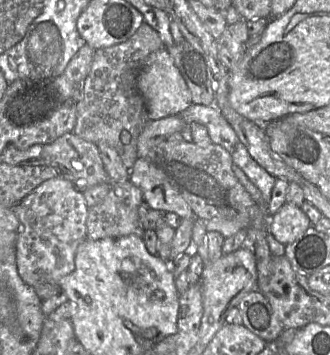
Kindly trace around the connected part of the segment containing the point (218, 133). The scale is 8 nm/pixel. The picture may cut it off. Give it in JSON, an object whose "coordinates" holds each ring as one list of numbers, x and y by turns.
{"coordinates":[[191,104,186,110,178,114,185,123,193,122,204,125,214,144,222,146,232,154,240,142,233,128,215,106]]}

